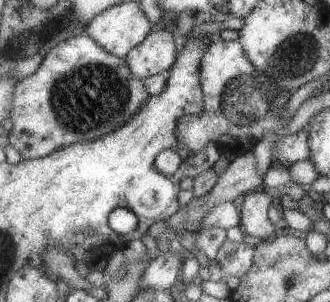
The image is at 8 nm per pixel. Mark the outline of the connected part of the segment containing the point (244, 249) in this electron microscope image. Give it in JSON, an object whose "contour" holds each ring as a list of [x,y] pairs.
{"contour":[[[228,240],[217,257],[223,277],[234,275],[243,278],[253,268],[256,252],[247,243],[235,243]]]}

